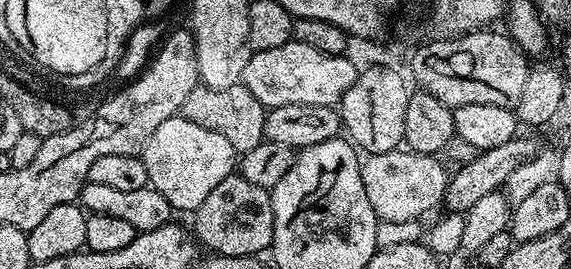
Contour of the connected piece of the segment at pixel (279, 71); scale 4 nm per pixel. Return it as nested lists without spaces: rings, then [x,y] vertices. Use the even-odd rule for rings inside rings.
[[[290,40],[287,44],[279,44],[279,48],[250,53],[241,82],[245,90],[266,108],[283,104],[336,107],[358,73],[359,66],[345,54],[324,54],[307,44]]]

